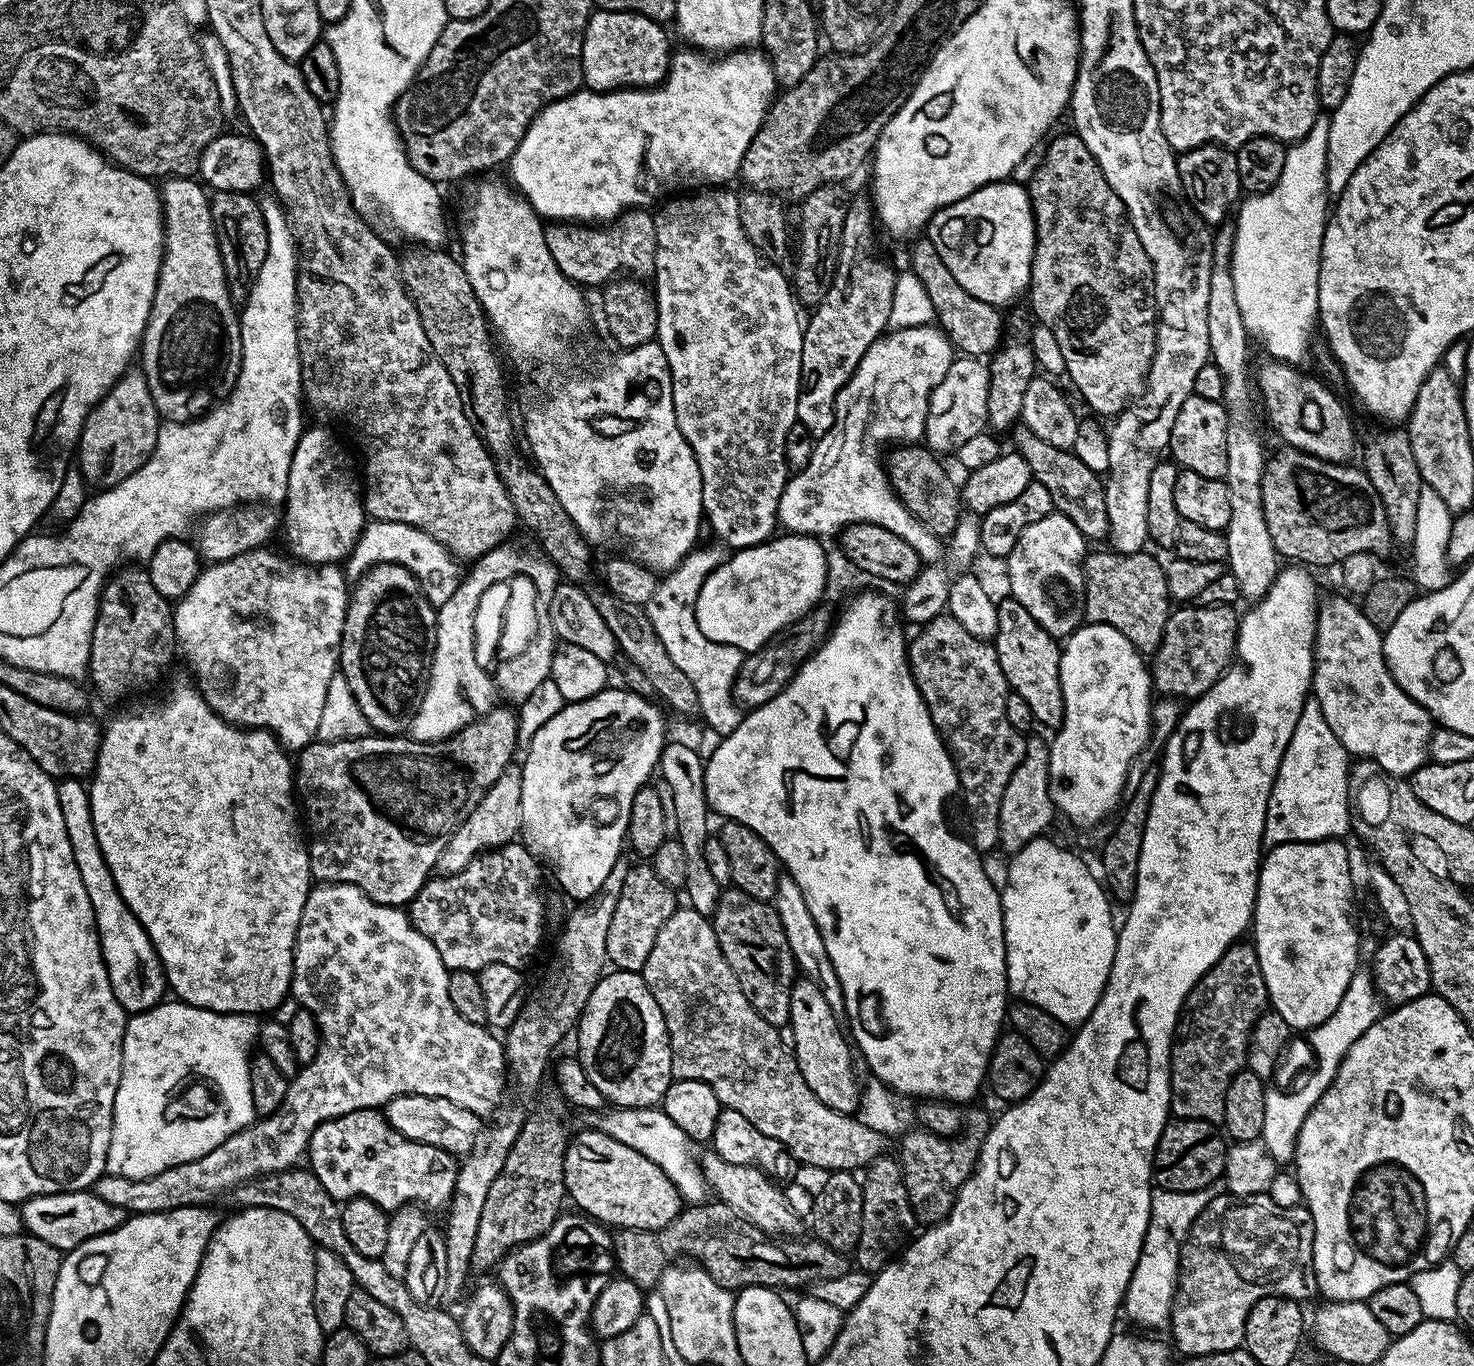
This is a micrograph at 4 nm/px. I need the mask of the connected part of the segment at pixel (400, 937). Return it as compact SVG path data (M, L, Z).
M353 884L313 887L298 922L290 996L316 1020L320 1046L315 1058L291 1077L286 1098L282 1098L274 1114L253 1119L247 1128L232 1133L222 1146L210 1150L210 1154L194 1162L182 1162L182 1166L170 1166L170 1170L162 1170L162 1174L141 1180L99 1176L94 1185L96 1196L102 1198L102 1202L122 1206L122 1210L138 1216L208 1206L215 1196L216 1199L223 1197L225 1192L231 1192L255 1176L299 1165L314 1130L322 1122L354 1110L379 1109L396 1096L422 1094L446 1098L481 1118L487 1117L487 1112L504 1092L504 1045L492 1037L495 1035L485 1025L466 1022L466 1018L454 1010L448 989L449 971L438 950L434 950L434 942L412 926L412 919L403 907L374 902Z

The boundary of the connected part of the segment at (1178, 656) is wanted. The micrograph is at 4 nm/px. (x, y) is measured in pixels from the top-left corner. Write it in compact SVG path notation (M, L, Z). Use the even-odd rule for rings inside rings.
M1211 604L1205 608L1180 606L1168 613L1162 642L1150 660L1152 683L1160 696L1191 702L1198 696L1204 696L1206 690L1219 682L1236 654L1240 629L1240 616L1236 611L1235 607L1227 604Z

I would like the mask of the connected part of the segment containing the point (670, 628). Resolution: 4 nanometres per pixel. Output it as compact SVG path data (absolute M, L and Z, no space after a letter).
M718 542L703 548L698 546L685 556L679 567L672 569L656 585L656 590L648 599L644 609L650 618L654 632L666 649L666 654L674 661L674 666L689 678L698 691L700 716L718 734L717 737L729 736L741 724L744 712L736 704L733 689L722 686L722 676L733 673L736 662L744 654L736 647L714 643L700 631L697 622L697 598L706 578L726 559L725 547Z

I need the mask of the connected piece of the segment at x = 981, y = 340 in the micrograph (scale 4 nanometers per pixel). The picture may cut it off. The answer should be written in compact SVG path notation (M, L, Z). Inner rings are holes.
M916 238L912 244L912 264L910 270L922 282L926 289L926 294L930 297L930 303L934 305L936 311L935 323L940 331L948 335L953 349L965 357L988 358L1000 348L1006 334L1006 320L1000 317L1001 309L992 304L982 302L979 298L974 298L950 274L949 267L945 265L941 255L935 250L934 242L928 238Z

